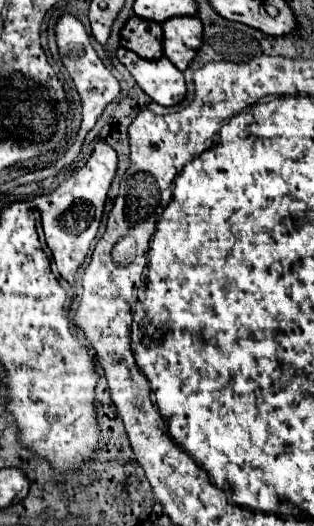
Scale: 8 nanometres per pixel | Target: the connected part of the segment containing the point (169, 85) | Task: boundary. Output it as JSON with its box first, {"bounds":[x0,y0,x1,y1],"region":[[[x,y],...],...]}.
{"bounds":[116,48,184,106],"region":[[[118,48],[116,58],[128,68],[136,84],[160,106],[176,106],[184,100],[184,76],[166,56],[158,60],[144,60],[126,48]]]}

